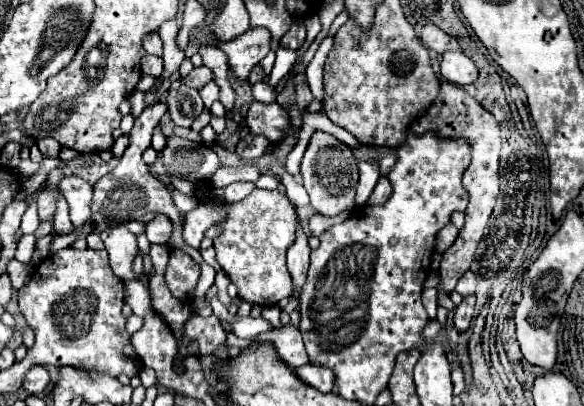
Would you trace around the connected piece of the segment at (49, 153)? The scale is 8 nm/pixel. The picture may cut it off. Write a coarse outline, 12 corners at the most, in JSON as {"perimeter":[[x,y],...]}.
{"perimeter":[[39,139],[45,157],[59,157],[61,145],[55,139]]}

